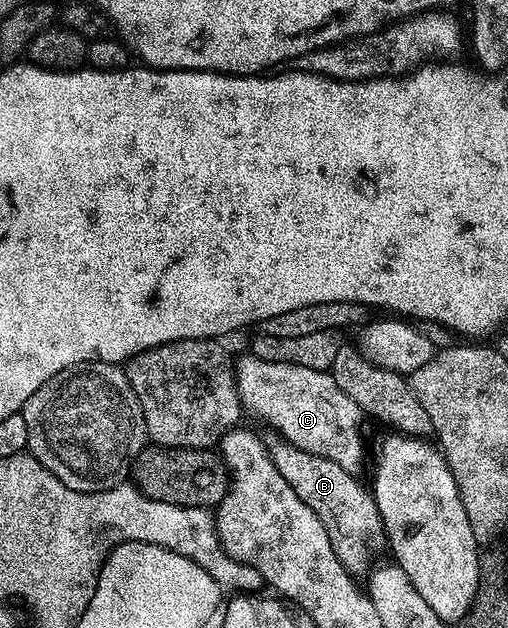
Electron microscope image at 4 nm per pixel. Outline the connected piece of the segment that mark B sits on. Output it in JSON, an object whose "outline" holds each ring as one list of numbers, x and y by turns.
{"outline":[[281,436,269,439,270,459,276,464,280,476,288,480,292,492,320,516,320,524,324,524,324,532,328,532,328,540,332,540,332,550,346,570,355,569,354,562,362,562,370,552,370,537,379,533,382,517,374,503,373,493,358,483,355,475,344,472,340,464,328,460,324,456,316,456,293,446]]}

